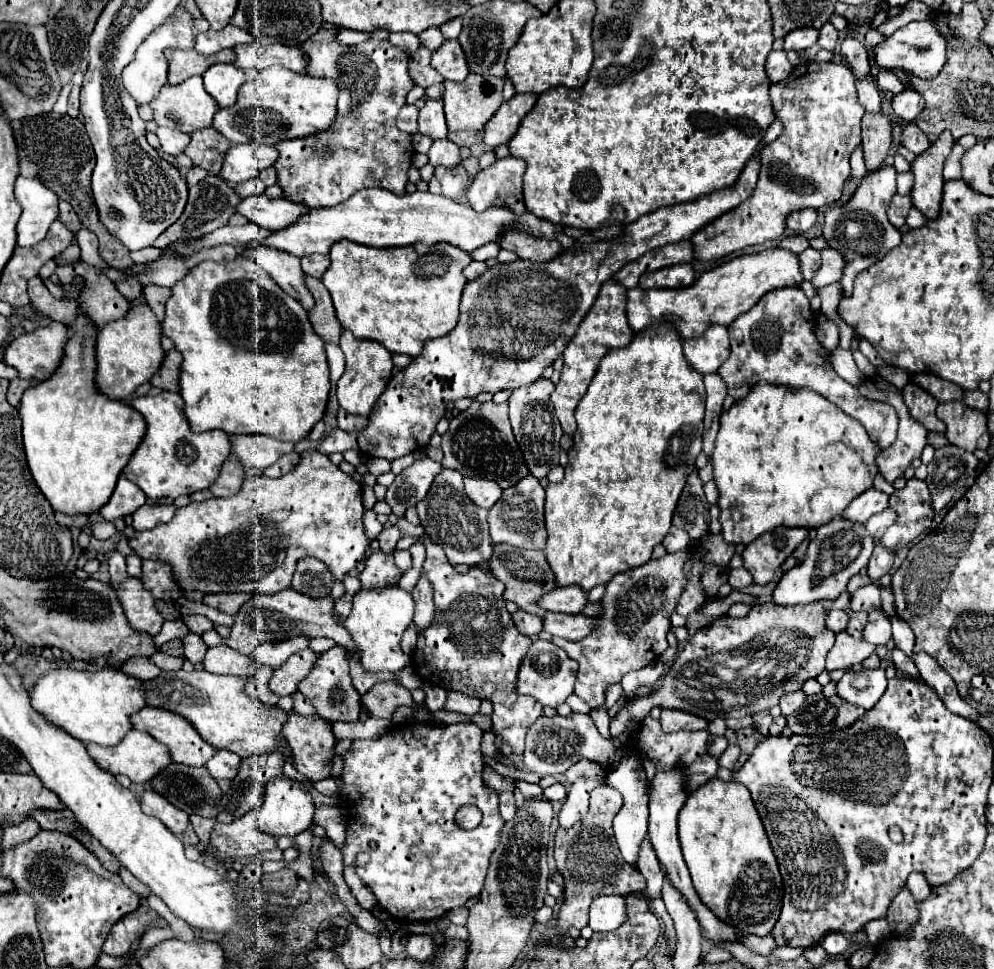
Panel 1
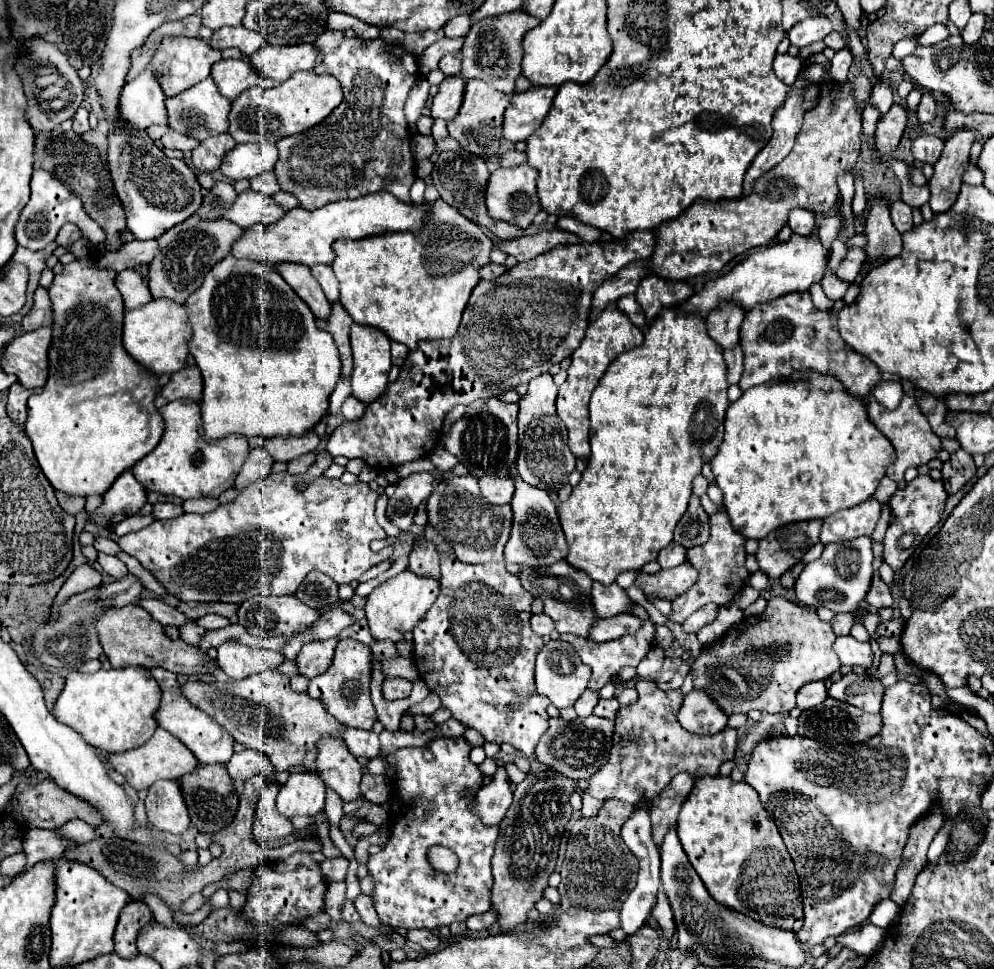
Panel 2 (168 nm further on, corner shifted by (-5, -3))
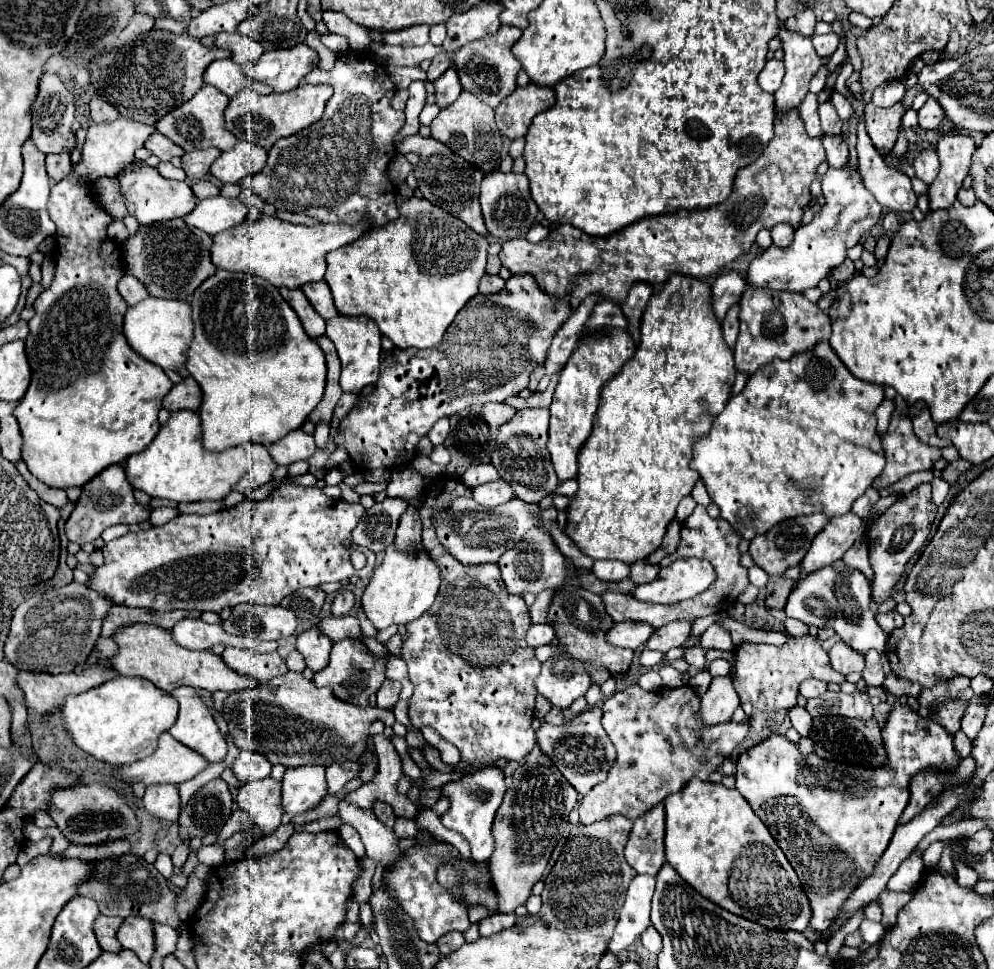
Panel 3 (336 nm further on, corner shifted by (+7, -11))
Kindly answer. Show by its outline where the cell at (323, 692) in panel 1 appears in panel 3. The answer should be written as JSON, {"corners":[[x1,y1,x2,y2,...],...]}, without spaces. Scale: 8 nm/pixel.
{"corners":[[343,639,343,641,333,643,329,665,323,671,315,673,311,681,315,687,331,687,333,695,343,703,367,707,369,695,373,695,385,681,385,661,379,657,373,657,373,653,361,641]]}

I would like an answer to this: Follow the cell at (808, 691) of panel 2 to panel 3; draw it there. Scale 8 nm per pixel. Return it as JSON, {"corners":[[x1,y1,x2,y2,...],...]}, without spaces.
{"corners":[[807,679,801,687,799,693,803,699,813,699,813,697,821,697,827,691,827,685,823,681,815,681,815,679]]}

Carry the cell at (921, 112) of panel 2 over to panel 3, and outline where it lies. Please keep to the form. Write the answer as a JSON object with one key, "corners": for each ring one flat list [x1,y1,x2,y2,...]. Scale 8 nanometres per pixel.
{"corners":[[931,97,927,99,927,103,917,113,919,113,919,127,921,129,935,129,941,123,941,119,945,117,939,103]]}

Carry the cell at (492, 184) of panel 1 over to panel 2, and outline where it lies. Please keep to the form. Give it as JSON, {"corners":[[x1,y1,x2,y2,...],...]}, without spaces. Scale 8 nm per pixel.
{"corners":[[523,163,517,167,499,167,497,171,491,173,489,183,487,183,487,209,489,215,493,219,501,219,501,221,513,221,511,225,521,227,521,229,529,229,535,215,541,211,541,203,539,203,539,195,537,195,537,181,539,173,535,171,535,167]]}

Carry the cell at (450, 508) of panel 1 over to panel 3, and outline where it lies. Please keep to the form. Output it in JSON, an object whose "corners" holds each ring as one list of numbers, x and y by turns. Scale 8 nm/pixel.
{"corners":[[457,497,449,507,435,513,433,525,439,543,447,549,447,553,451,553,463,565,481,565,481,563,497,563,497,559,507,551,507,547,511,547,511,543,517,543,525,535,527,527,537,525,537,517,539,517,539,505,527,505,519,499,511,499,499,507,487,509,479,507,479,503,475,503,471,497]]}

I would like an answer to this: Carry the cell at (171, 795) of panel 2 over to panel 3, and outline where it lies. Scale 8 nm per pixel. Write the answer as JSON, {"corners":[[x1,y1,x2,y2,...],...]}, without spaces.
{"corners":[[155,785,155,787,147,787,145,795,143,795,143,809,159,819,177,823,177,815,179,815,179,789,177,785]]}

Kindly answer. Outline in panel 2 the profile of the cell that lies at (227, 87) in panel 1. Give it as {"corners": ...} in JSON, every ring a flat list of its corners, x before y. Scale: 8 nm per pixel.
{"corners":[[245,57,217,61,211,67,211,77,217,83,219,91,231,101,237,99,245,89,253,85,263,85,263,77,251,67,251,61]]}

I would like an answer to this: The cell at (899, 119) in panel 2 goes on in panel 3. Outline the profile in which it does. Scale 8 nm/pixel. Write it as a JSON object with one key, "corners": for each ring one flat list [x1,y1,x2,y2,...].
{"corners":[[871,103,865,105,865,127,879,155,887,155,893,149,899,135,903,113,905,107,901,103,895,103,887,109,875,107]]}

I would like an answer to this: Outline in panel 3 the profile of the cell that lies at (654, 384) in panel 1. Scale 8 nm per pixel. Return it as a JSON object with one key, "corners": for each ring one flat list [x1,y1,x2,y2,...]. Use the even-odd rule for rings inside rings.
{"corners":[[673,275,667,285,655,293,643,313,641,319,641,343,635,351,635,355,621,367,621,371,603,385,601,389,601,397,599,397,599,407,597,407,597,415,593,421,593,431,587,439,587,443,581,447,579,451,579,475,577,475,577,483,579,489,577,493,571,497,571,503,567,507,567,525,563,529,563,533,577,545,577,549,585,555,589,555,591,559,617,559,623,563,635,563,641,559,647,559,663,541,663,535,667,531,669,521,675,517,677,505,679,501,691,493,693,485,699,479,699,473,695,469,691,469,691,459,693,459,693,445,697,439,703,439,711,427,713,427,713,419,723,411,727,399,729,399,729,389,735,381,735,363,733,363,733,353,731,349,727,349,727,345,723,343,723,335,721,335,721,323,715,319,715,315,711,315,711,289,709,285,701,283,695,277,687,277,687,275],[673,295,679,295,681,301,673,303]]}

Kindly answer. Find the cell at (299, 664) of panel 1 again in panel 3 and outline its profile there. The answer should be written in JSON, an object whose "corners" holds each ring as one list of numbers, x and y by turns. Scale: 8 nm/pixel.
{"corners":[[315,627,297,635,297,651,305,657,305,663,313,673,327,667,331,645,333,643,329,641,329,637,319,633]]}

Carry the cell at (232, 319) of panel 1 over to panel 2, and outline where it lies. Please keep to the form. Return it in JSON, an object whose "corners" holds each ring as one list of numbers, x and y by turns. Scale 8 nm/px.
{"corners":[[227,255,223,261,219,261,207,275,205,281,201,285,199,291,195,291,187,303,185,303,187,311,189,311,189,319,193,325,193,339,189,341,189,353,195,357,197,367,201,369,203,375,203,399,201,399,201,415,203,415,203,433,209,439,223,439,227,435,239,433,245,437,291,437,291,435,303,435,305,431,313,429,325,415,327,415,327,407,329,407,329,397,335,389,335,383,339,381,341,375,341,363,339,363,339,351,337,345,333,341,333,337,319,329,315,325,315,315,311,313,311,309,307,307,307,303,303,303,303,299,299,299,299,295,285,283,285,279,277,273,277,269,267,267,261,261,251,261,251,259,235,259,233,255]]}

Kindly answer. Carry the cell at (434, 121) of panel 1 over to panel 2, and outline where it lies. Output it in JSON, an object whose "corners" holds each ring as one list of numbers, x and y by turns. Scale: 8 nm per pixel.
{"corners":[[461,75,445,77,445,81,439,85,437,95,433,97,431,117,445,121,453,119,463,103,463,87,465,87,465,79]]}

